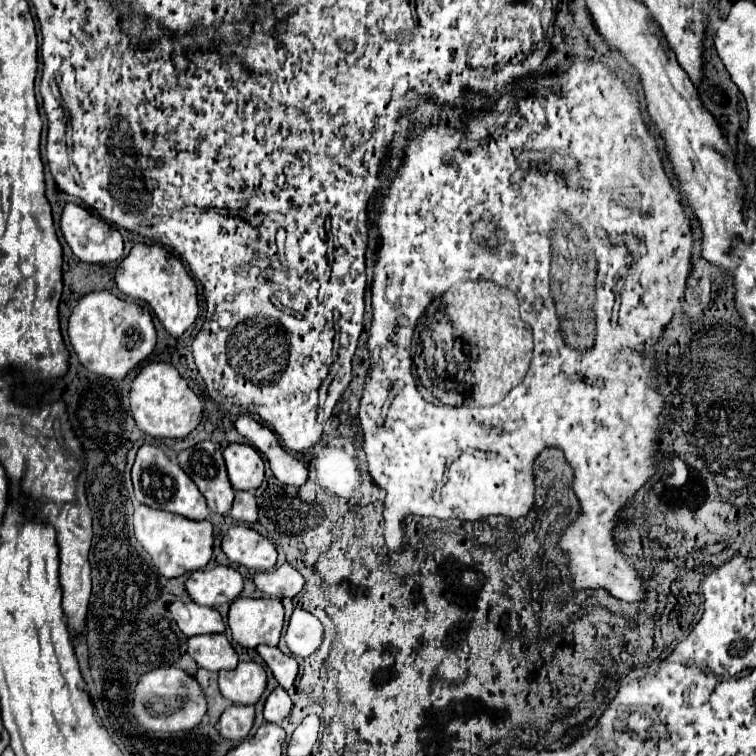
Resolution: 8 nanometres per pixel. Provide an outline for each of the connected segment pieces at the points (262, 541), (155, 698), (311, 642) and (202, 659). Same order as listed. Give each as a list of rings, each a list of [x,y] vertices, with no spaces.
[[[232,526],[222,538],[222,550],[230,562],[246,568],[272,570],[276,564],[274,544],[248,526]]]
[[[158,668],[158,670],[146,672],[136,684],[134,716],[148,730],[160,730],[160,732],[190,730],[202,722],[202,718],[206,716],[206,710],[208,710],[208,704],[200,684],[196,682],[194,676],[186,674],[180,668]]]
[[[296,608],[290,616],[284,640],[294,656],[308,658],[320,648],[322,634],[324,634],[324,626],[320,624],[320,620],[314,614]]]
[[[202,634],[188,640],[188,654],[196,660],[200,668],[220,672],[234,670],[238,664],[238,654],[224,634]]]

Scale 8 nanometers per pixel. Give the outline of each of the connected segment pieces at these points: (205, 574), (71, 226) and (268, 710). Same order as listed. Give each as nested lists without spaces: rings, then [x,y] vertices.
[[[232,566],[196,570],[186,582],[186,590],[192,600],[202,606],[220,606],[224,602],[232,602],[238,598],[242,588],[242,574]]]
[[[66,204],[60,230],[76,258],[90,264],[106,264],[122,258],[124,242],[118,230],[78,204]]]
[[[278,686],[278,688],[268,696],[268,700],[266,700],[266,704],[264,704],[264,718],[266,718],[266,722],[280,724],[280,722],[290,714],[290,710],[292,710],[292,700],[290,700],[288,692]]]

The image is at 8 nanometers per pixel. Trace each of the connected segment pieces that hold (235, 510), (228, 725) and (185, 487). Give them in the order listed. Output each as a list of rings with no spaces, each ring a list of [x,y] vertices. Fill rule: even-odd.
[[[236,492],[234,506],[230,510],[230,516],[238,522],[256,522],[258,520],[258,504],[252,492]]]
[[[230,706],[220,716],[220,734],[226,740],[240,742],[254,724],[254,706]]]
[[[152,444],[140,446],[140,450],[136,454],[136,462],[132,466],[132,484],[134,484],[136,500],[144,506],[180,514],[180,516],[192,518],[192,520],[206,520],[210,516],[210,508],[208,508],[204,496],[200,496],[200,490],[196,488],[196,484],[158,446],[152,446]]]

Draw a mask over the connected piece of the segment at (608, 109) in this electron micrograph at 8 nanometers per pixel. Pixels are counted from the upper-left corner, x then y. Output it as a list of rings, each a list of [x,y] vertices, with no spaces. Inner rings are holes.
[[[574,56],[568,70],[564,74],[550,74],[550,76],[530,76],[522,80],[520,90],[516,94],[502,94],[492,106],[480,110],[464,118],[464,128],[448,128],[444,124],[430,124],[424,132],[416,138],[408,140],[404,146],[402,164],[396,168],[396,174],[386,190],[386,198],[380,206],[380,218],[376,222],[380,248],[376,254],[374,264],[374,278],[372,278],[372,326],[368,336],[368,350],[372,352],[372,368],[370,378],[364,382],[362,398],[360,398],[360,424],[364,432],[362,450],[366,454],[368,472],[378,488],[384,488],[384,540],[390,552],[402,552],[404,546],[404,530],[402,522],[406,516],[438,516],[438,518],[458,518],[458,520],[486,520],[488,516],[506,516],[506,518],[520,518],[530,512],[534,506],[534,460],[546,447],[556,447],[564,452],[568,464],[572,466],[574,480],[572,490],[580,502],[580,514],[560,536],[560,550],[568,556],[568,570],[572,578],[574,590],[588,590],[588,588],[604,588],[610,596],[624,600],[624,602],[638,602],[644,598],[644,584],[638,572],[624,560],[622,552],[614,542],[614,528],[618,524],[628,524],[630,520],[620,520],[618,512],[634,498],[634,494],[656,474],[658,470],[658,416],[664,408],[664,398],[658,394],[658,380],[650,376],[650,366],[654,364],[654,350],[652,346],[662,336],[666,324],[672,320],[678,302],[684,296],[688,272],[692,268],[692,248],[694,236],[690,218],[680,202],[680,194],[676,196],[676,188],[670,184],[662,156],[658,150],[658,142],[654,134],[648,130],[642,114],[640,114],[640,100],[638,92],[624,80],[618,72],[610,70],[604,62],[594,62],[582,56]],[[550,236],[558,240],[552,246],[552,260],[550,260]],[[588,236],[594,238],[594,250],[588,242]],[[458,280],[494,280],[500,286],[510,288],[520,300],[520,314],[522,320],[530,324],[534,332],[534,358],[530,370],[520,386],[512,388],[510,394],[490,408],[470,408],[470,406],[434,406],[436,392],[440,392],[442,376],[448,376],[448,352],[450,346],[446,344],[446,332],[432,330],[428,324],[420,322],[418,318],[426,312],[430,294],[442,296],[452,284]],[[588,348],[584,354],[578,350]]]

